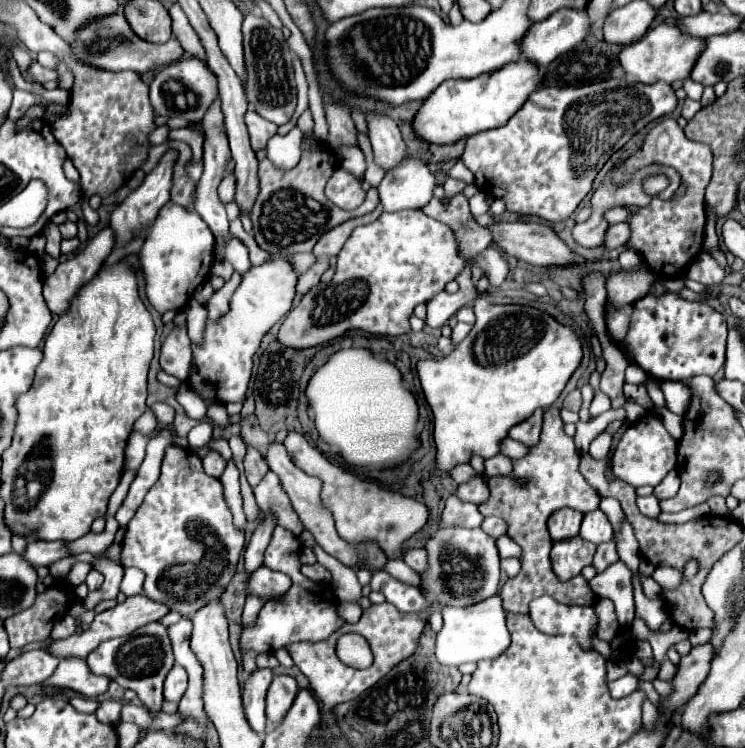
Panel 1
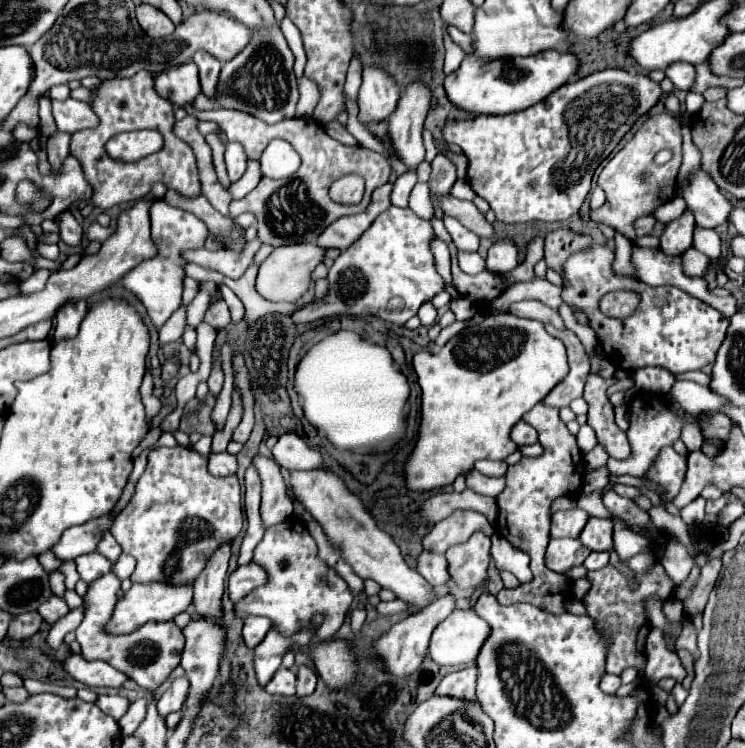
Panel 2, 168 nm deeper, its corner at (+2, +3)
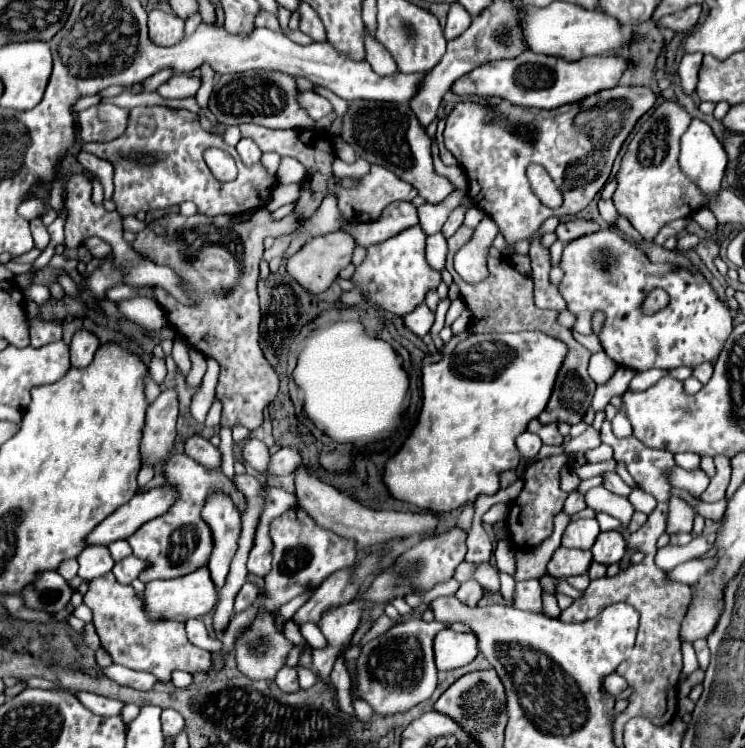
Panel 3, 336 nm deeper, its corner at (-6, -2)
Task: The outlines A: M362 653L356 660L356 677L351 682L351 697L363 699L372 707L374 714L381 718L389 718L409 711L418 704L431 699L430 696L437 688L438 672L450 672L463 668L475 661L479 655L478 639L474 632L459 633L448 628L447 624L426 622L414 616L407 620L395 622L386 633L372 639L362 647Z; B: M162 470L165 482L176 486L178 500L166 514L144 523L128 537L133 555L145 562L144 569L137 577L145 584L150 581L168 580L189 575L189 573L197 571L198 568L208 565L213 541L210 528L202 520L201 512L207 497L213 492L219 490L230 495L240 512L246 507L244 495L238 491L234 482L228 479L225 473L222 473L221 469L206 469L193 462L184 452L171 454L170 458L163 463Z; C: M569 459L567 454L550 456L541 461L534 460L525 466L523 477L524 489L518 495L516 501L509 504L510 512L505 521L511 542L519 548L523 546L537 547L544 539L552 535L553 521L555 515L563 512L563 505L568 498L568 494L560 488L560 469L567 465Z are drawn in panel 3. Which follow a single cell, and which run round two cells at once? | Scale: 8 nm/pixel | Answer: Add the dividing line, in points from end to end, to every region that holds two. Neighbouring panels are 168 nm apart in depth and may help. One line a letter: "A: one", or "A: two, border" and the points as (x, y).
A: two, border (447, 627), (442, 628), (434, 636), (432, 642), (434, 663), (438, 671)
B: one
C: one

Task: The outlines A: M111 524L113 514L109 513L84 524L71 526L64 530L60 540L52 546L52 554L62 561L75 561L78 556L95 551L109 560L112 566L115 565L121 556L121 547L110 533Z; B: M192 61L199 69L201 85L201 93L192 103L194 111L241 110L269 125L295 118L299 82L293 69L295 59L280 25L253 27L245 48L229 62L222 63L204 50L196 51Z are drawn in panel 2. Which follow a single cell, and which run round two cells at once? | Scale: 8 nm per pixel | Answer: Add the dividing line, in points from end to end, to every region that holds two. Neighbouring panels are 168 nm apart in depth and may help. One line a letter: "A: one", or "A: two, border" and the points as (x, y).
A: two, border (108, 529), (104, 528), (98, 535), (97, 543), (94, 546), (95, 550)
B: two, border (223, 63), (217, 82), (216, 99), (211, 100), (201, 93)

